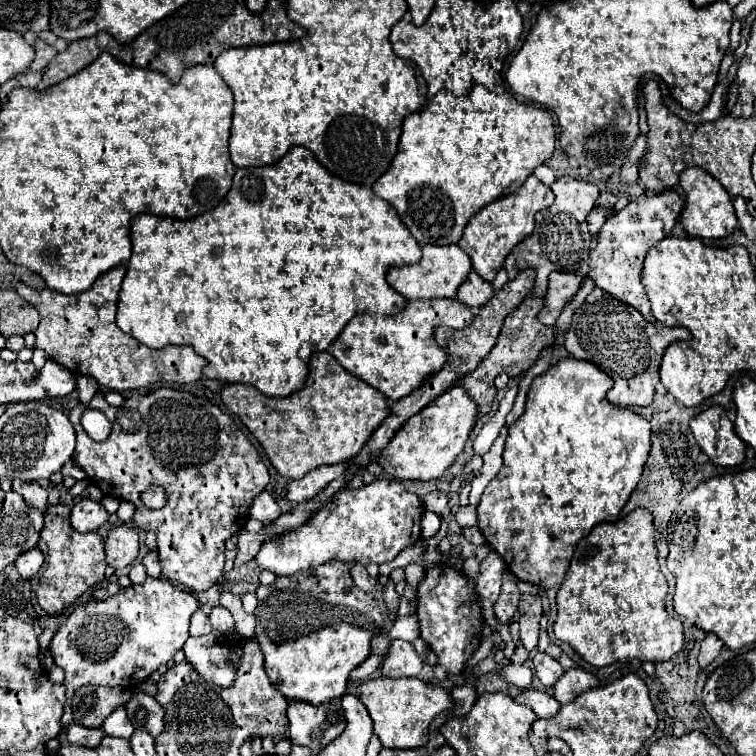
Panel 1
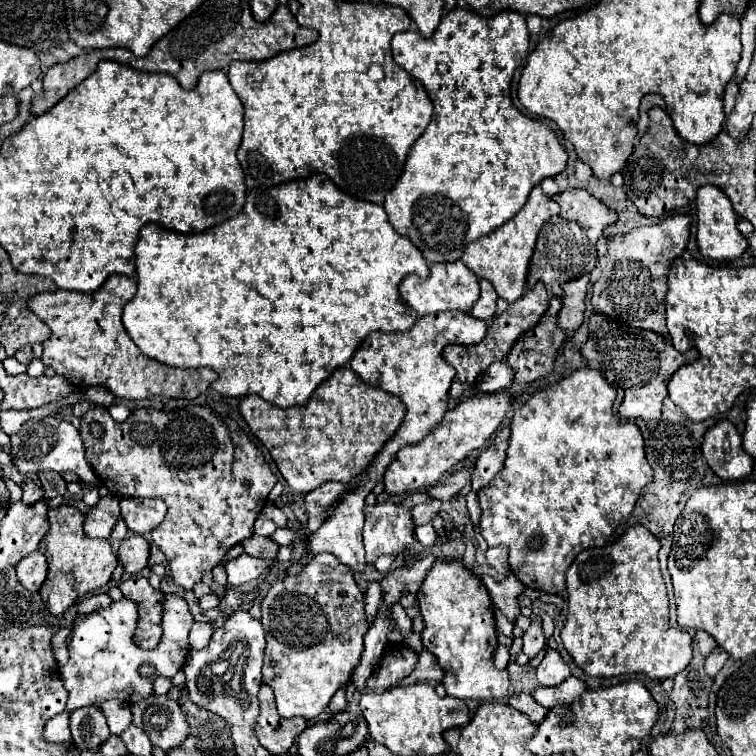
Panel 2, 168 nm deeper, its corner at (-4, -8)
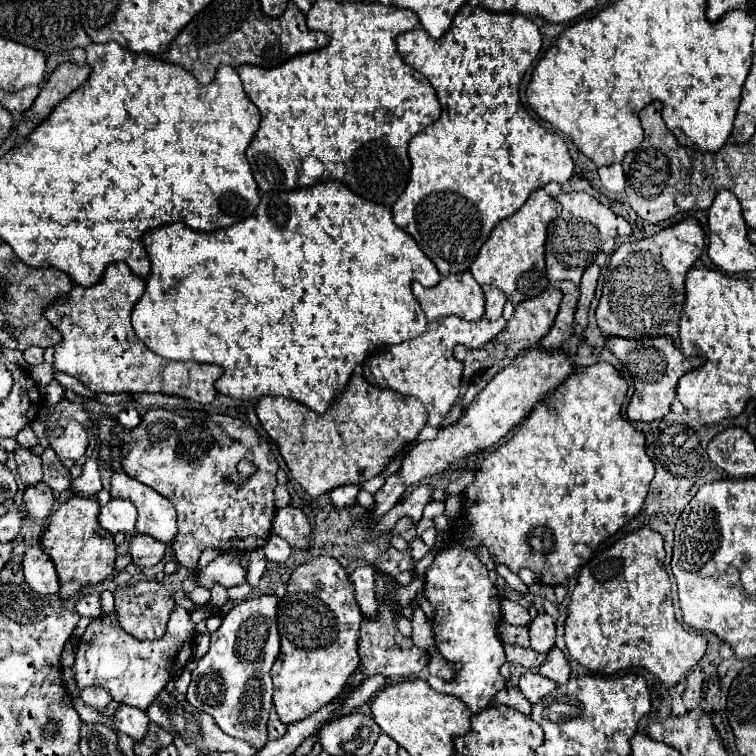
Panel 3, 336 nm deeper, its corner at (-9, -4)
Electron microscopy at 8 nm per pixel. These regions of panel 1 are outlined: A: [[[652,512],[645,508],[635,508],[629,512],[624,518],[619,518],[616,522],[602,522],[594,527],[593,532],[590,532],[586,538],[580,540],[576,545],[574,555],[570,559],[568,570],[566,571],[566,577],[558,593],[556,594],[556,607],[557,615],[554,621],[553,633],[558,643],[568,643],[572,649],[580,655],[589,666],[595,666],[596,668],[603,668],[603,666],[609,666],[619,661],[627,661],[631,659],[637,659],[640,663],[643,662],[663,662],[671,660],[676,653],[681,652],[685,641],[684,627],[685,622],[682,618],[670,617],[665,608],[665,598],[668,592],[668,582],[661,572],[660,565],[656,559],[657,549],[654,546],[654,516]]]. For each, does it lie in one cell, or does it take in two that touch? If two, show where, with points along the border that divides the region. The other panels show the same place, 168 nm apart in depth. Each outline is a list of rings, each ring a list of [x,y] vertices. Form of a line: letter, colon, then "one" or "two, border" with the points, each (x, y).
A: one

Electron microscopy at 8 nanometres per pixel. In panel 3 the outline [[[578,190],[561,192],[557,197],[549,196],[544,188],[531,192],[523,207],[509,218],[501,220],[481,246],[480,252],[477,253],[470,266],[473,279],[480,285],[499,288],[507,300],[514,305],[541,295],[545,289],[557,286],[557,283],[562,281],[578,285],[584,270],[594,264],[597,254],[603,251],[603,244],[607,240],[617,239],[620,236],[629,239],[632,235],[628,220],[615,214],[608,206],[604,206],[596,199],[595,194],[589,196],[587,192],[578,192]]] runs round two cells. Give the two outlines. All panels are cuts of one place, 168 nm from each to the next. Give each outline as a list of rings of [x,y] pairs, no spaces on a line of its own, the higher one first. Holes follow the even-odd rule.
[[[544,188],[531,192],[523,207],[509,218],[501,220],[481,246],[470,266],[473,279],[480,285],[499,288],[514,305],[541,295],[551,286],[544,257],[547,227],[561,213],[561,209],[561,203],[556,197],[549,196]]]
[[[578,190],[557,195],[556,199],[562,207],[561,213],[547,227],[544,257],[545,270],[551,286],[557,286],[557,283],[562,281],[578,285],[584,270],[594,264],[597,254],[603,251],[603,244],[607,240],[620,236],[629,239],[632,235],[628,220],[604,206],[596,199],[595,194],[589,196],[587,192]]]

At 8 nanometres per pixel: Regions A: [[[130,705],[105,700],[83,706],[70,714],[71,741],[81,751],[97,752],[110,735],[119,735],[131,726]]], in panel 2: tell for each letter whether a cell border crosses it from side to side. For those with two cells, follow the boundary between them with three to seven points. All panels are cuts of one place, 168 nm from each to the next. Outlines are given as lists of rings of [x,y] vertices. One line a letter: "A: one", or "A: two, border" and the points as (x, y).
A: two, border (92, 706), (100, 710), (111, 734)

